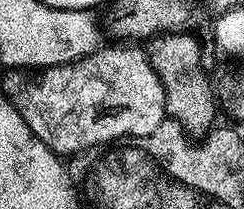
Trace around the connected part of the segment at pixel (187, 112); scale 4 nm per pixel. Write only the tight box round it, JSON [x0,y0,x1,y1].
[147,31,219,138]

